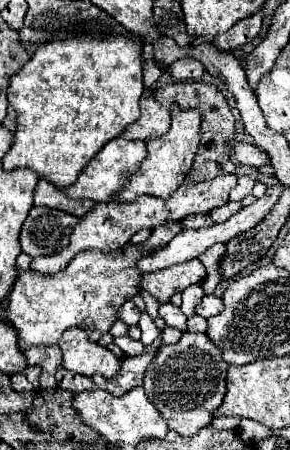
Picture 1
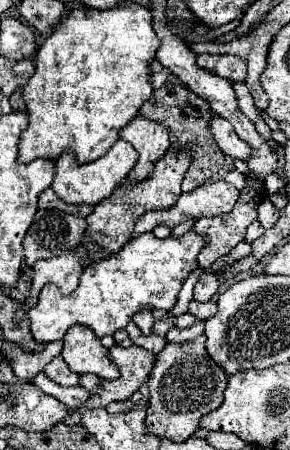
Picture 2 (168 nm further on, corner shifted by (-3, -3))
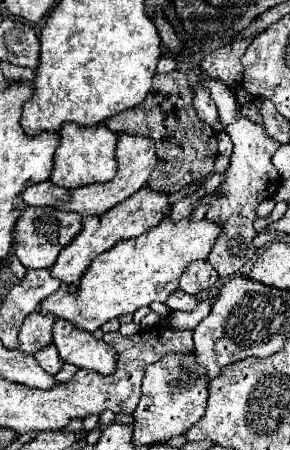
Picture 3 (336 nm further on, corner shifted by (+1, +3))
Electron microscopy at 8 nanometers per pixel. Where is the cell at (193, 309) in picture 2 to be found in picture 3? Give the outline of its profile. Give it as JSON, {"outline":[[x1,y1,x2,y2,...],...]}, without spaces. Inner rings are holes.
{"outline":[[180,288,170,296,170,300,166,300,166,306,170,306,172,310,194,310,198,306,198,298,192,294,182,292]]}

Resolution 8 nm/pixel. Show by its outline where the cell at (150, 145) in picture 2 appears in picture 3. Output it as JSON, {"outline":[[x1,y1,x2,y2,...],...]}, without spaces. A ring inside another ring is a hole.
{"outline":[[120,134,118,136,118,148,116,148,116,160,118,160,118,172,112,180,104,182,104,184,92,184,92,186,82,186,72,190,72,202,66,204,56,204,62,210,72,210,82,216,88,214,102,214,106,210,110,210,114,204,120,204,124,198,132,196,134,192,138,192,146,182,148,176,156,164,156,142,148,136,132,136,132,134]]}

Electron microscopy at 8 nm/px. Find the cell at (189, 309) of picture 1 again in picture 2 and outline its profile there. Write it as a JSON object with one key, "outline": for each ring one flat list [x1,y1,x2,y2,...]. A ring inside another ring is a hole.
{"outline":[[206,272,206,274,194,284,194,300,198,300,198,302,210,300,210,298,218,292,218,286,220,286,220,282,218,282,216,274,214,274,214,272]]}

